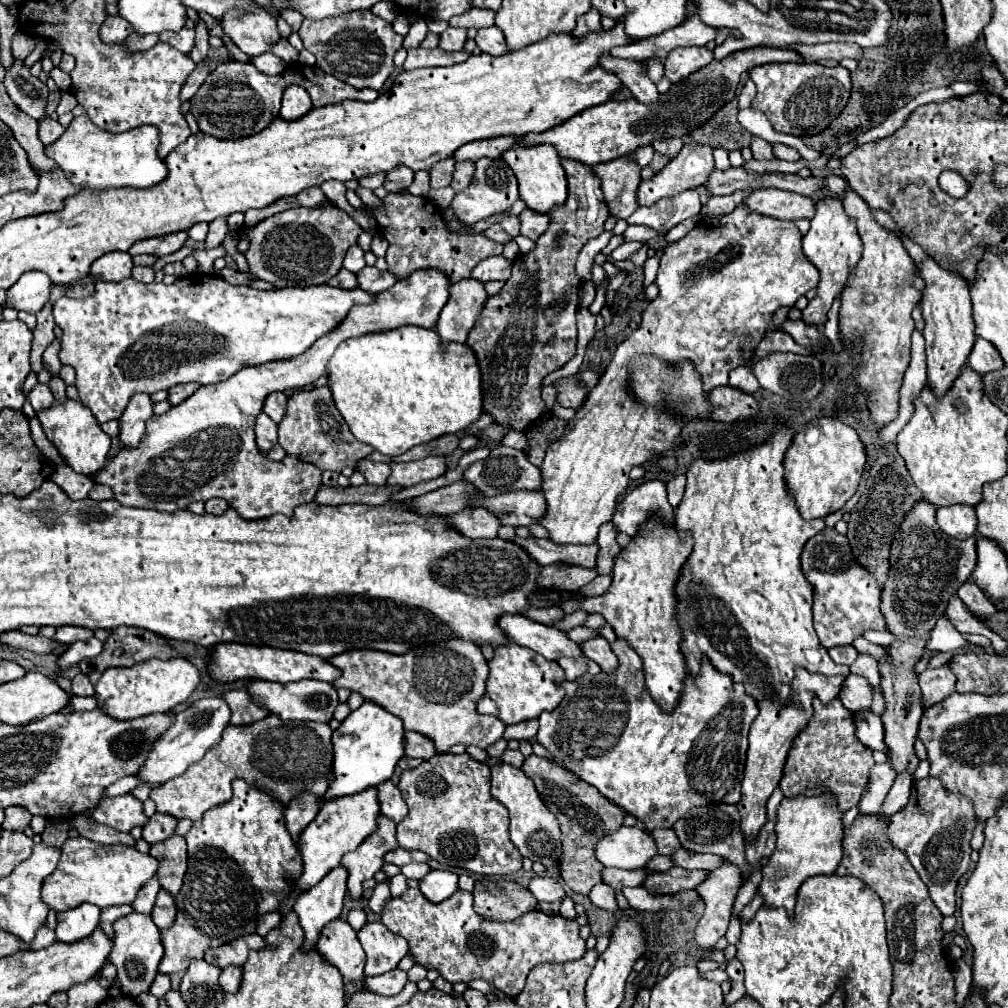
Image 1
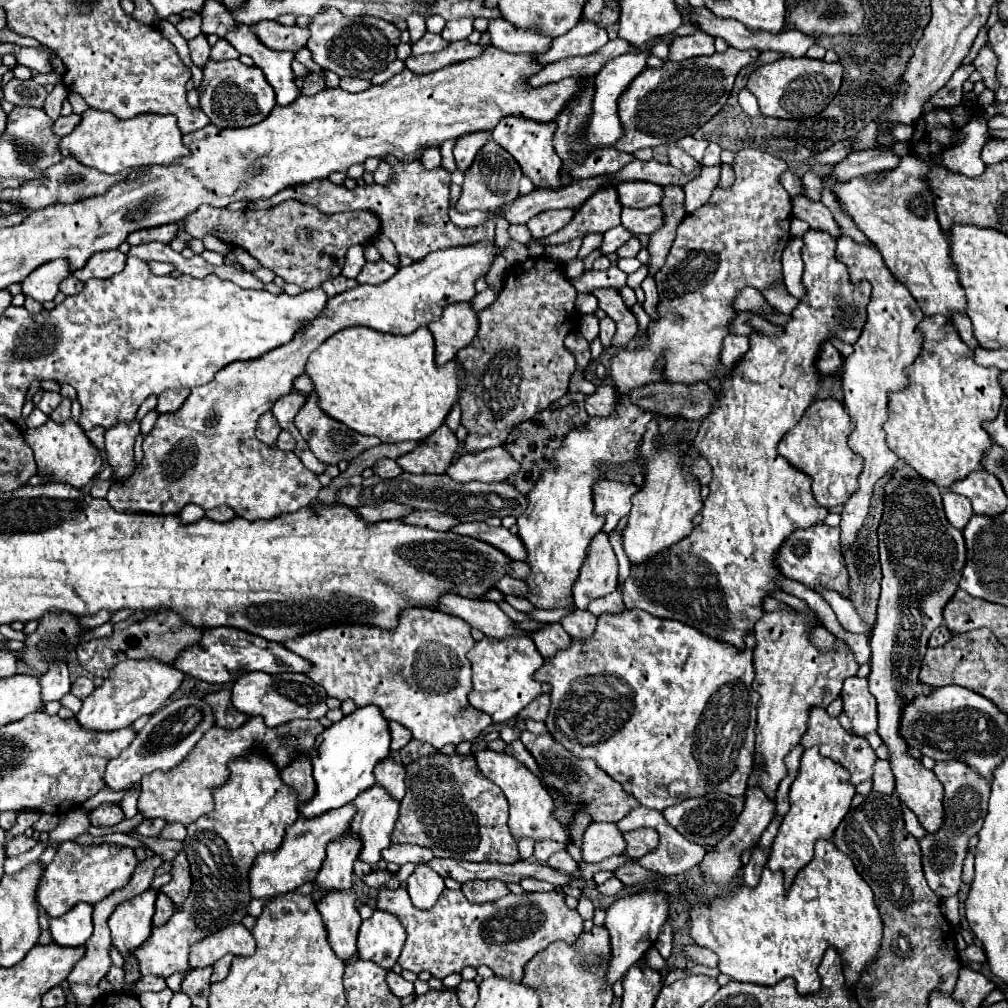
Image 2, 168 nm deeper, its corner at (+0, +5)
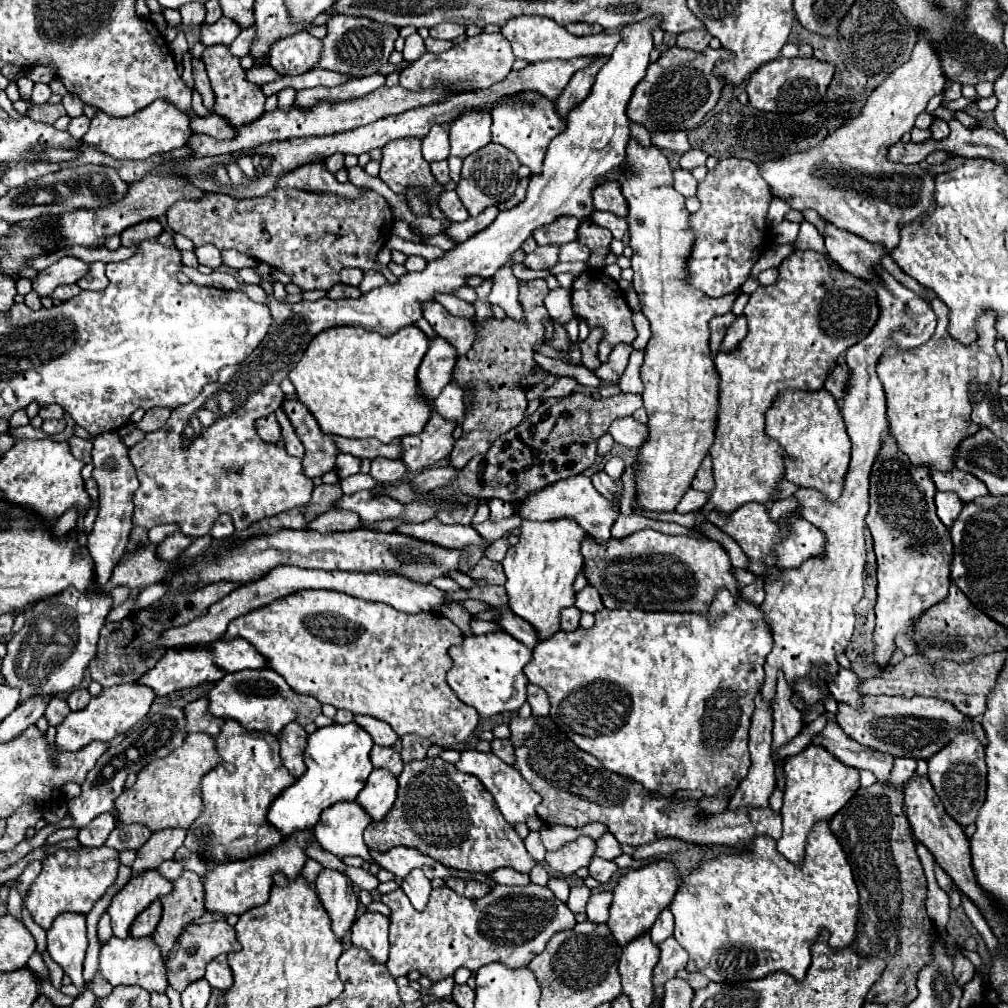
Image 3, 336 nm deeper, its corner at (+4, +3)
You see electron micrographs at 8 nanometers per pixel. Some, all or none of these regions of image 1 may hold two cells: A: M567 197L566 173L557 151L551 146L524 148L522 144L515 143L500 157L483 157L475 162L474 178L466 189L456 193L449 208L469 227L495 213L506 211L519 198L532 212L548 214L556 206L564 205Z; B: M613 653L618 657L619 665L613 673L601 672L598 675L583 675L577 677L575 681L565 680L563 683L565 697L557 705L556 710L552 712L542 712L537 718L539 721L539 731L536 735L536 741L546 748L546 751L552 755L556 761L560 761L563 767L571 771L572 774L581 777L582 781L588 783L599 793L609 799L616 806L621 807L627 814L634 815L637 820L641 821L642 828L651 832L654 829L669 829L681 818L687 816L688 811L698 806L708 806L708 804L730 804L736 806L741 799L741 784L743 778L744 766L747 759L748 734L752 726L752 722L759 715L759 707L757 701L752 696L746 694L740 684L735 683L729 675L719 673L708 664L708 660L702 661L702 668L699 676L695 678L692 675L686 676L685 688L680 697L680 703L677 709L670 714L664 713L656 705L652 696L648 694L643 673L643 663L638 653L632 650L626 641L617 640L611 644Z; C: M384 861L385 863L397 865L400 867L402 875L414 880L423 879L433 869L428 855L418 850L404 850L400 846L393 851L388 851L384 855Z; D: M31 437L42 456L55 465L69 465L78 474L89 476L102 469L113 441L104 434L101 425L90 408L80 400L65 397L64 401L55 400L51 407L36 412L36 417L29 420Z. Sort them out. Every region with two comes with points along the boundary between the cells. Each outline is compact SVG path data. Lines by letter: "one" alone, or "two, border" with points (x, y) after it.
A: two, border (501, 156), (515, 176), (519, 197)
B: one
C: two, border (429, 862), (408, 862), (400, 868)
D: two, border (37, 415), (46, 438), (67, 463)

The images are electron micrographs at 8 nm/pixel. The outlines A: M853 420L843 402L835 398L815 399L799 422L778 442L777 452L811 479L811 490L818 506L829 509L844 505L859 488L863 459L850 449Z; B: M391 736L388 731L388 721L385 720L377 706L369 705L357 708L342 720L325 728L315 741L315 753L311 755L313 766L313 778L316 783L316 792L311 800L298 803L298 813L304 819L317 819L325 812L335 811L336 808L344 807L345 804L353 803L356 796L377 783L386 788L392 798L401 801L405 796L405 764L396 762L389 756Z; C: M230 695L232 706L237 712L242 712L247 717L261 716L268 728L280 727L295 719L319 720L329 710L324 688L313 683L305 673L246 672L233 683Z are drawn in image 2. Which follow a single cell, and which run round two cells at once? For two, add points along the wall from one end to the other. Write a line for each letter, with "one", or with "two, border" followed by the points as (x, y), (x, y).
A: one
B: two, border (388, 756), (384, 757), (373, 768), (376, 782)
C: one

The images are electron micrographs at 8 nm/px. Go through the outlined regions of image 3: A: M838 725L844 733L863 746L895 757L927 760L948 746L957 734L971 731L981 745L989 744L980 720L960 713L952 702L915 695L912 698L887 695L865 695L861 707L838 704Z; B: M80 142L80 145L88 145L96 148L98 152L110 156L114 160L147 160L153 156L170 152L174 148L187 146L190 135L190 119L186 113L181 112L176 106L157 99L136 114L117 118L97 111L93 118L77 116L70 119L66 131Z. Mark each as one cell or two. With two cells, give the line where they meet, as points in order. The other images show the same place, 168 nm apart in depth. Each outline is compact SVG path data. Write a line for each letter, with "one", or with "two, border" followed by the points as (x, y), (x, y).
A: one
B: two, border (91, 118), (86, 130), (80, 141)

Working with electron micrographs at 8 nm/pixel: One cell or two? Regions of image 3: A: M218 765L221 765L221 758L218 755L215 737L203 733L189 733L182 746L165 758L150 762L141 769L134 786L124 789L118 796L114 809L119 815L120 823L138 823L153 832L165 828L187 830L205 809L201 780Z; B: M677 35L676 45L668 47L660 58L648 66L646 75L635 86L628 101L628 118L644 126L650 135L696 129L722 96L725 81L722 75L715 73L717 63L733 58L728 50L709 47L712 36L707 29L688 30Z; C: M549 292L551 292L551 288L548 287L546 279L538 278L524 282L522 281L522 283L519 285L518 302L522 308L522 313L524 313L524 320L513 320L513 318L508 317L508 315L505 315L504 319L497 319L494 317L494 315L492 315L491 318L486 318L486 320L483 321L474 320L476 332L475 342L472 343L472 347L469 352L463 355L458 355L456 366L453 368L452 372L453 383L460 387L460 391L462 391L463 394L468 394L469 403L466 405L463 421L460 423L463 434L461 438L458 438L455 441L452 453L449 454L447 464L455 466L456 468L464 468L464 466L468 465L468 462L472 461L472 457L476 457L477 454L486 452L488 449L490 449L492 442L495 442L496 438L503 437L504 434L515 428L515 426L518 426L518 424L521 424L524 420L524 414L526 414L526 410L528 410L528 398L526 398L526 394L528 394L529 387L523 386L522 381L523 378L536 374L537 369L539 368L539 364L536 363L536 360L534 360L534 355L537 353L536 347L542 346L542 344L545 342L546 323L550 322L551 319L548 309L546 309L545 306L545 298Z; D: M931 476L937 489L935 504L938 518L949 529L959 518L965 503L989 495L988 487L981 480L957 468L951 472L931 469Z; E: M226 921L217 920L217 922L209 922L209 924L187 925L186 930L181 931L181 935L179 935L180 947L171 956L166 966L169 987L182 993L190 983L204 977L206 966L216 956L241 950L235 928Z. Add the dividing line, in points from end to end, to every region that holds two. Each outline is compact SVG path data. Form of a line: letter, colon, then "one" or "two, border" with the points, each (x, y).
A: one
B: two, border (675, 46), (678, 45), (697, 52), (709, 47)
C: one
D: two, border (937, 491), (952, 491), (964, 503)
E: one

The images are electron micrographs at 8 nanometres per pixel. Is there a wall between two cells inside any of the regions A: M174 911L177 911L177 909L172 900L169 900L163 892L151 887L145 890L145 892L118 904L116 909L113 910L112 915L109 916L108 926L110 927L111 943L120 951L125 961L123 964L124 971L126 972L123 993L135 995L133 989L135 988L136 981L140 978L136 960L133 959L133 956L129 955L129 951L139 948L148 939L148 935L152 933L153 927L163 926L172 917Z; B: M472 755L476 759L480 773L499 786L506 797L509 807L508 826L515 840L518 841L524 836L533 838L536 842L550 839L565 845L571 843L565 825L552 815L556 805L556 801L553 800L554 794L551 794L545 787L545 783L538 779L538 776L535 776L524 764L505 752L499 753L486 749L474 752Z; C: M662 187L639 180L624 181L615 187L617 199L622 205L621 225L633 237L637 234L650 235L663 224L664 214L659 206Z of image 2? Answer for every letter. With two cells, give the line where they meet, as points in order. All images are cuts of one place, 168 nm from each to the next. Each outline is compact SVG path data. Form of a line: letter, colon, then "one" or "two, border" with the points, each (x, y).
A: two, border (158, 890), (151, 917), (152, 927)
B: one
C: two, border (658, 205), (654, 204), (641, 208), (622, 207)

